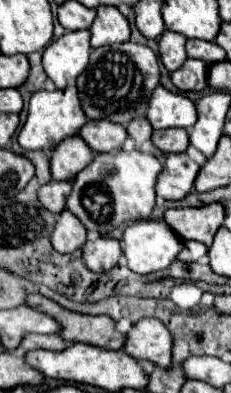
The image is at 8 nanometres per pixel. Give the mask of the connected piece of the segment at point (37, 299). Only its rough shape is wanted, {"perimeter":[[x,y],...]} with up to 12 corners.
{"perimeter":[[42,294],[28,306],[58,320],[64,340],[120,350],[110,316],[78,314]]}

